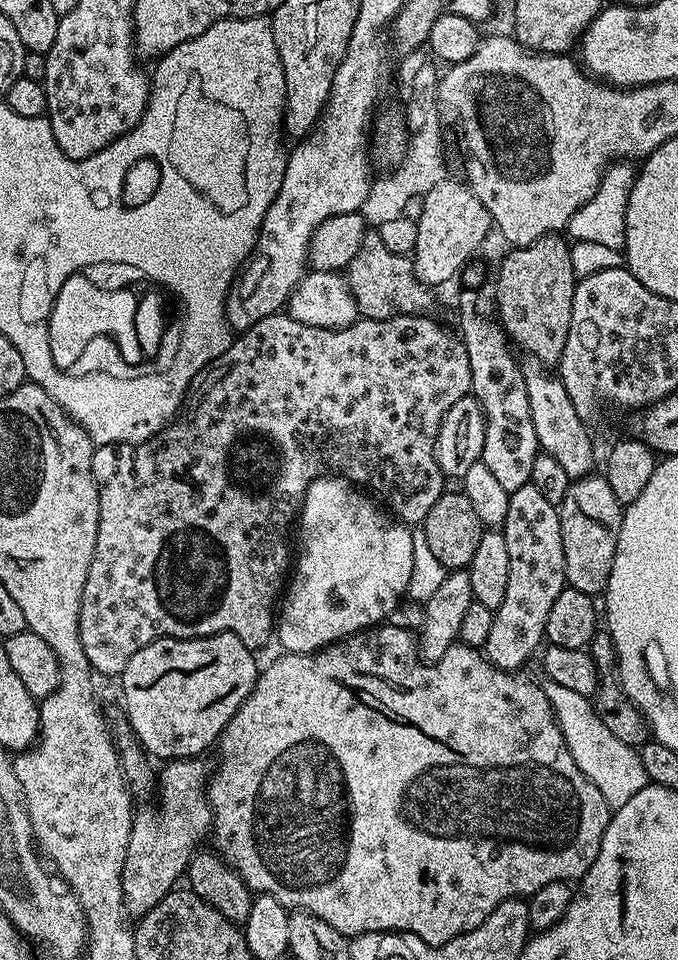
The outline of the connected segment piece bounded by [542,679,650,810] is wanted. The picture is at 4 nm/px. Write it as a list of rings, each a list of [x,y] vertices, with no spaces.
[[[549,679],[543,681],[542,687],[580,773],[594,782],[598,790],[602,790],[602,798],[606,798],[609,809],[626,806],[626,802],[630,802],[638,790],[650,783],[646,770],[642,770],[639,751],[633,745],[622,742],[622,738],[610,734],[606,722],[598,718],[589,697],[577,694],[566,686],[558,686],[558,682]]]

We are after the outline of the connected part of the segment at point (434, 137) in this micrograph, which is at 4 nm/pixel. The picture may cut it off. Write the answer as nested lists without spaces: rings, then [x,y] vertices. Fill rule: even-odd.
[[[439,111],[429,113],[421,129],[411,133],[405,151],[404,159],[391,172],[382,178],[373,179],[371,190],[363,202],[361,214],[365,221],[374,228],[379,228],[384,222],[405,215],[410,200],[422,198],[430,188],[445,177],[442,150],[440,148],[440,120]]]

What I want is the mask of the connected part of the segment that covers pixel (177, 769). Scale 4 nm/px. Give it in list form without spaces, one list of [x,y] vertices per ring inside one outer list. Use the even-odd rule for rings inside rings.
[[[203,759],[170,760],[158,772],[158,787],[154,792],[156,805],[145,812],[137,811],[132,821],[130,842],[126,846],[126,862],[122,864],[122,894],[124,910],[129,917],[145,916],[166,894],[181,883],[188,863],[212,827],[212,808],[208,805],[206,772]]]

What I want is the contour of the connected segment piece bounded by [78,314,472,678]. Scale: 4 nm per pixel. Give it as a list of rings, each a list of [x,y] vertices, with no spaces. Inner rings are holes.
[[[287,314],[267,316],[262,318],[262,322],[254,322],[254,326],[250,326],[246,331],[239,333],[218,359],[212,360],[204,366],[201,372],[197,372],[196,377],[190,382],[187,392],[184,393],[184,402],[180,405],[178,415],[171,422],[165,424],[163,430],[156,436],[135,446],[130,444],[101,444],[93,451],[92,473],[94,474],[94,482],[98,486],[98,538],[94,542],[94,558],[90,562],[90,570],[86,574],[86,586],[82,590],[82,606],[78,614],[78,634],[82,638],[82,650],[86,650],[86,658],[90,662],[93,673],[100,675],[101,672],[104,676],[118,678],[126,670],[126,662],[130,662],[130,658],[134,654],[138,654],[138,650],[142,650],[142,646],[146,646],[151,640],[159,640],[162,636],[173,636],[179,640],[193,640],[199,636],[213,636],[219,632],[232,632],[247,648],[253,650],[259,650],[268,639],[271,641],[274,636],[274,613],[277,611],[278,601],[281,599],[282,589],[285,587],[286,577],[290,572],[288,531],[291,528],[293,531],[300,514],[300,506],[304,502],[306,490],[310,486],[310,482],[316,479],[317,476],[325,475],[327,472],[343,476],[350,483],[363,486],[373,497],[378,498],[379,503],[391,515],[395,516],[401,524],[409,526],[423,525],[431,507],[438,502],[440,496],[446,491],[446,485],[444,485],[446,484],[446,477],[442,474],[442,470],[436,461],[438,426],[446,412],[450,410],[450,406],[453,406],[454,402],[458,402],[460,398],[469,395],[472,391],[470,358],[464,349],[463,339],[455,331],[452,331],[453,333],[447,332],[438,321],[431,320],[432,318],[428,314],[423,316],[391,316],[389,320],[357,318],[355,322],[345,328],[319,328],[318,326],[306,326]]]

